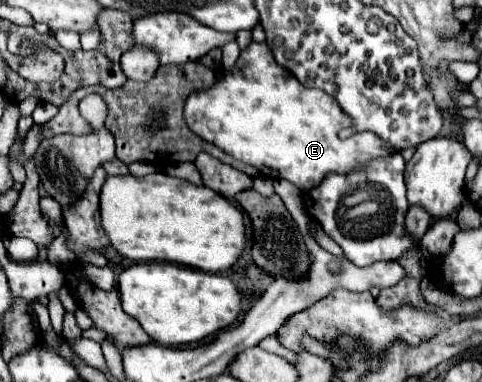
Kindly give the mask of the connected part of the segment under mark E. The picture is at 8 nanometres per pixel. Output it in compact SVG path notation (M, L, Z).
M255 41L241 51L235 67L219 69L215 73L215 83L209 89L189 93L185 101L185 123L195 135L217 145L231 157L253 165L255 169L259 169L259 173L271 179L287 179L301 191L317 187L327 173L349 173L365 161L389 155L393 151L391 145L385 145L371 131L355 133L347 139L341 139L339 131L349 127L351 121L349 117L345 117L345 113L341 113L337 101L333 101L333 97L329 97L321 89L305 89L305 85L301 85L293 77L293 73L277 65L267 43Z

